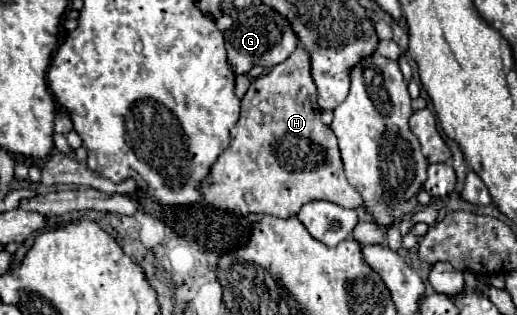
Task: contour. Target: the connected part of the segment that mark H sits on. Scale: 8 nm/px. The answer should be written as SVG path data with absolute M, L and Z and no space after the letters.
M298 46L288 60L274 66L268 74L252 82L252 86L242 98L240 120L230 132L230 146L216 158L208 176L200 182L198 190L202 192L202 200L210 206L220 210L232 210L242 216L270 214L276 218L292 218L300 212L306 202L312 200L328 200L344 208L362 206L360 194L348 184L344 176L338 140L334 132L320 120L320 108L316 104L316 86L310 76L308 52Z

